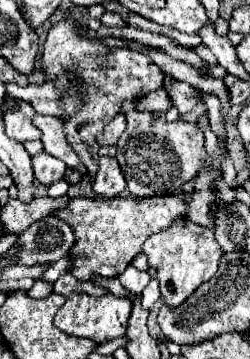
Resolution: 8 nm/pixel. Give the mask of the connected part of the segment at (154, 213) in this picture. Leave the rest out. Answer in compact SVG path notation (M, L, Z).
M156 195L146 199L132 199L132 197L128 199L122 199L122 197L70 199L64 209L58 209L52 213L60 221L72 225L72 231L76 237L68 253L68 261L70 261L68 273L72 273L78 281L90 281L92 275L118 277L120 273L124 273L130 261L142 251L144 241L152 233L160 233L168 229L168 225L172 225L176 217L184 217L186 209L188 205L176 195Z

